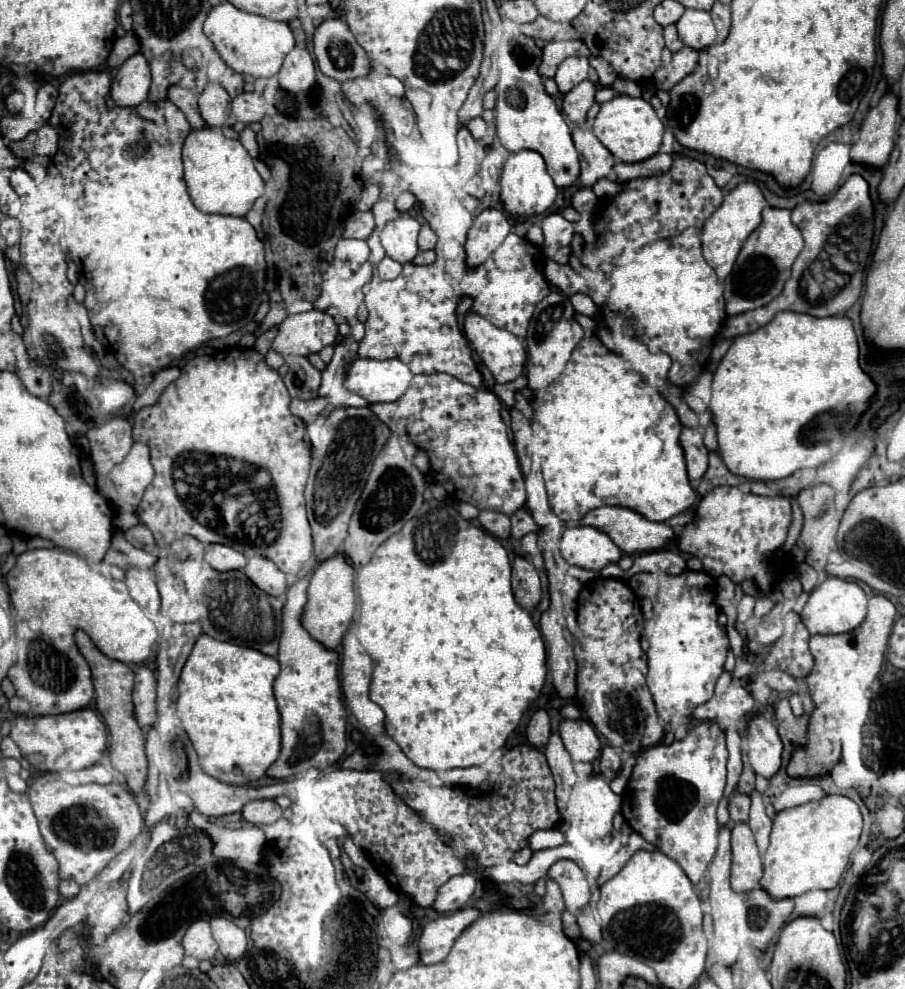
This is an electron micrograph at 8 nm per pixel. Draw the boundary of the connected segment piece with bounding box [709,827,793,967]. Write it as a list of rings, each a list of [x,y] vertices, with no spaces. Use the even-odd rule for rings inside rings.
[[[721,827],[719,849],[709,867],[709,875],[711,875],[709,905],[711,905],[713,925],[715,925],[713,929],[715,949],[719,953],[719,963],[725,967],[735,965],[743,949],[755,949],[757,957],[763,957],[765,949],[769,947],[769,941],[783,929],[783,925],[787,923],[793,911],[793,899],[773,901],[763,889],[753,889],[751,893],[735,893],[729,887],[729,867],[731,867],[731,831],[729,827]]]

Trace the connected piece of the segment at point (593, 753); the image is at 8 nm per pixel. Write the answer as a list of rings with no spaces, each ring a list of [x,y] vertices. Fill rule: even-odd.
[[[563,719],[559,727],[563,745],[571,753],[573,761],[593,761],[599,757],[601,741],[595,727],[585,719]]]

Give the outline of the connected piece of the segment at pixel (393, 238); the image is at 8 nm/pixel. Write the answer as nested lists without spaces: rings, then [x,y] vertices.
[[[405,213],[393,221],[389,221],[383,229],[381,229],[381,245],[385,247],[387,255],[399,263],[407,263],[411,261],[419,249],[417,249],[417,235],[419,235],[421,223]]]

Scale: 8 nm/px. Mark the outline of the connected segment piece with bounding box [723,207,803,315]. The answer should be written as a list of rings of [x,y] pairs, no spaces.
[[[765,207],[761,225],[747,237],[731,275],[725,279],[725,313],[739,315],[771,303],[783,291],[783,285],[791,275],[791,265],[801,249],[803,237],[791,223],[791,211]]]

